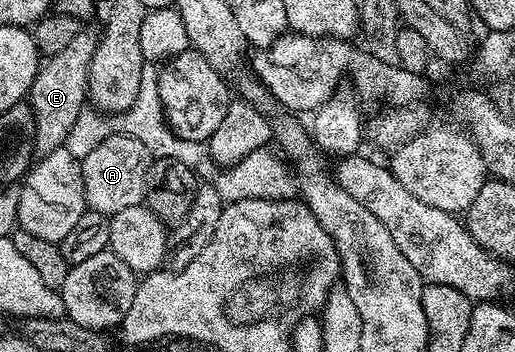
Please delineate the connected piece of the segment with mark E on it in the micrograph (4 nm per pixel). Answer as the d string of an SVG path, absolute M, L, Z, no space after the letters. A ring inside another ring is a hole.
M80 30L76 37L72 38L71 44L66 49L60 50L56 55L49 57L45 64L38 70L31 88L30 105L34 112L35 151L39 155L46 155L65 145L72 126L84 111L88 100L89 84L87 74L90 72L91 60L97 48L97 35L86 30Z

